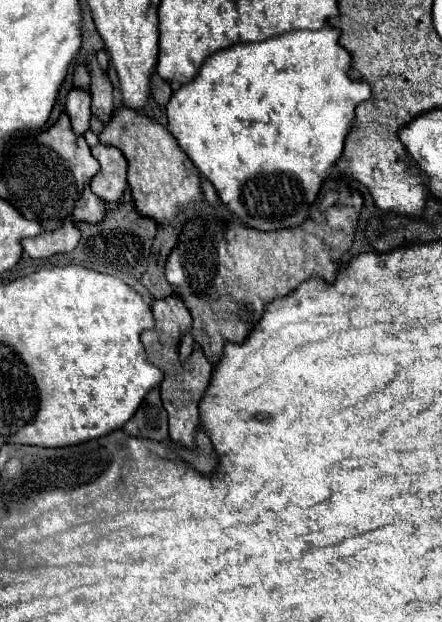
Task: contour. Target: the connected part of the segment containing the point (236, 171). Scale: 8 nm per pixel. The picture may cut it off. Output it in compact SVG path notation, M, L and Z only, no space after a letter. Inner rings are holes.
M325 25L319 31L289 31L277 37L269 37L259 43L235 43L219 53L213 53L199 69L199 73L193 77L193 81L179 87L179 91L173 93L173 97L167 103L167 129L171 135L179 141L179 147L189 155L189 159L195 163L195 167L201 171L203 177L207 177L225 207L241 219L247 227L259 229L259 231L277 231L301 225L309 217L309 209L327 177L327 171L335 161L341 157L345 137L353 129L355 123L355 107L371 97L371 89L363 81L355 81L349 77L349 53L339 45L339 31L331 25Z

